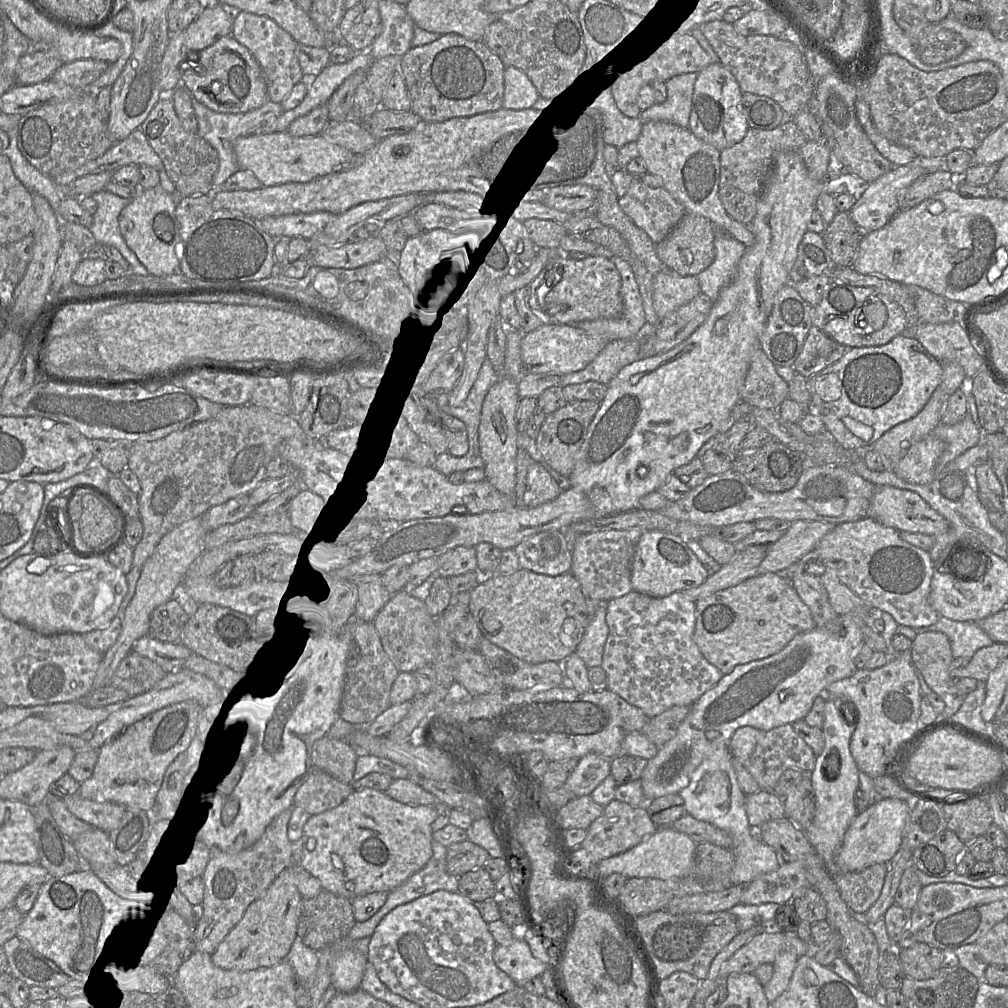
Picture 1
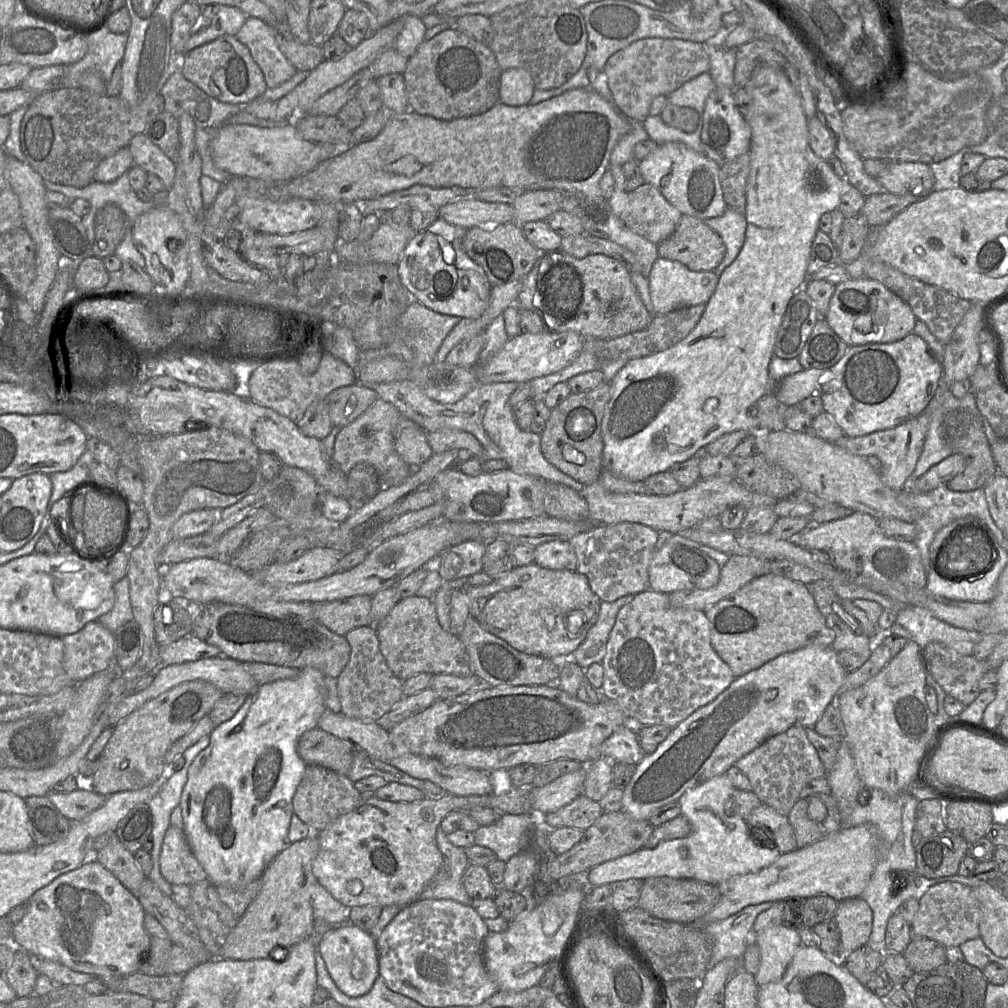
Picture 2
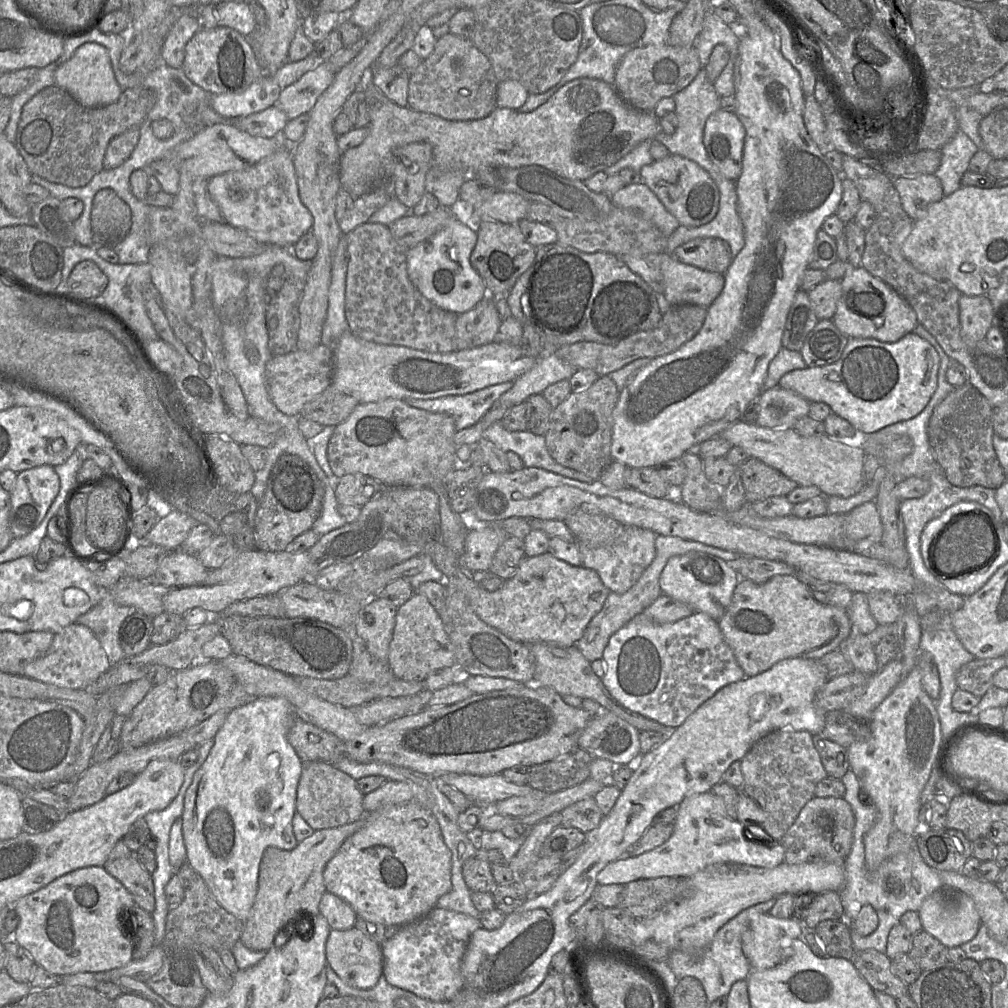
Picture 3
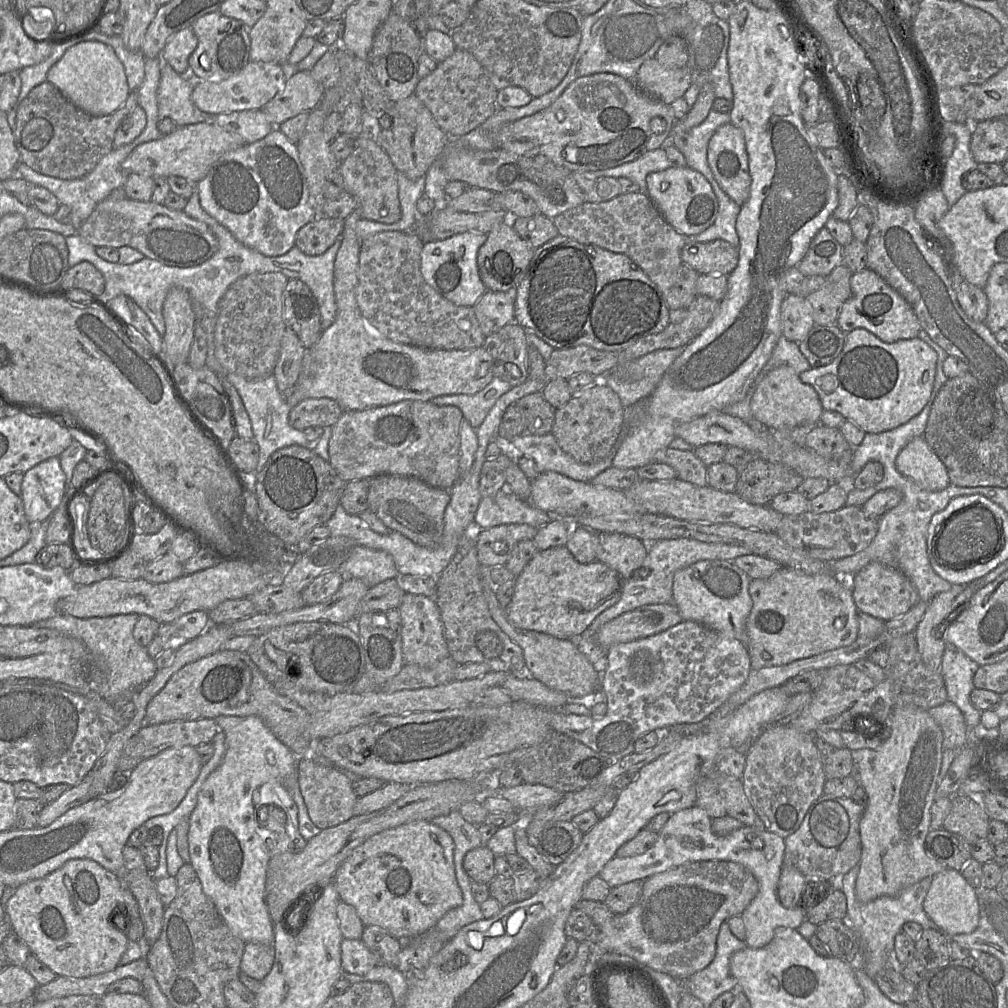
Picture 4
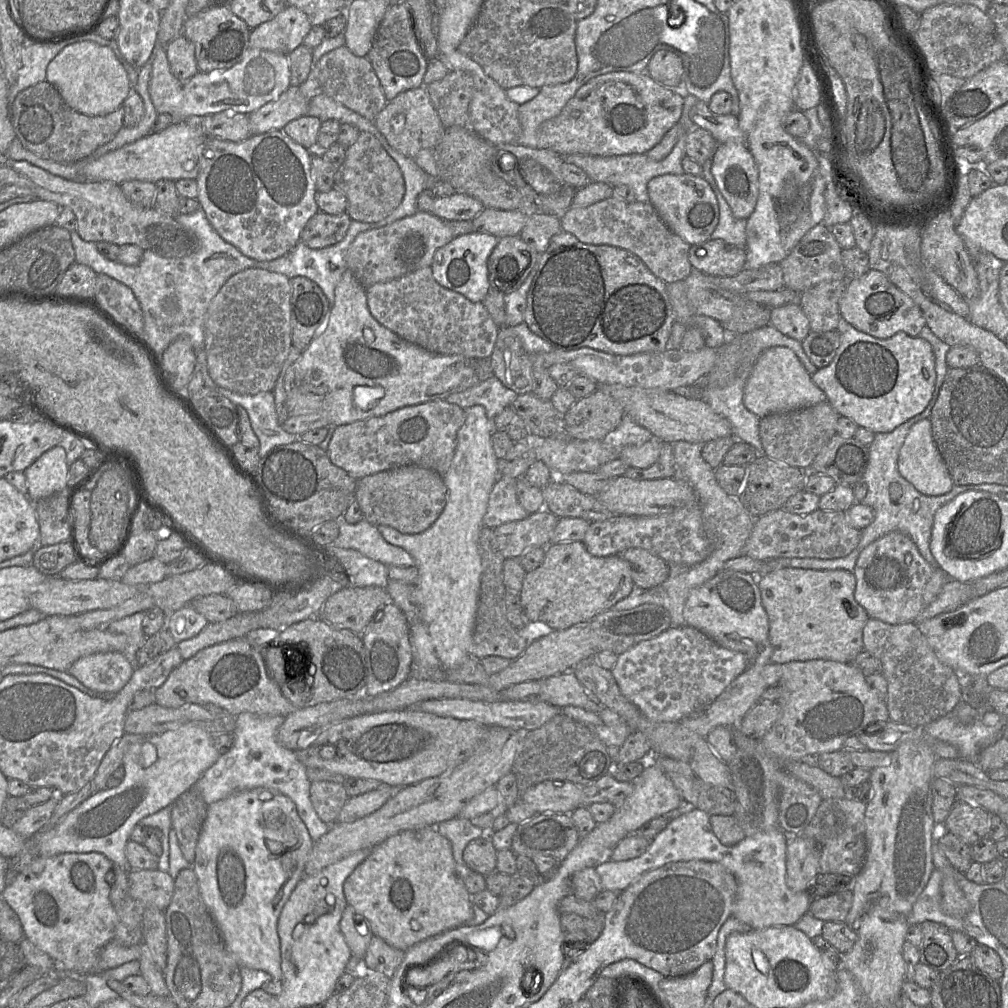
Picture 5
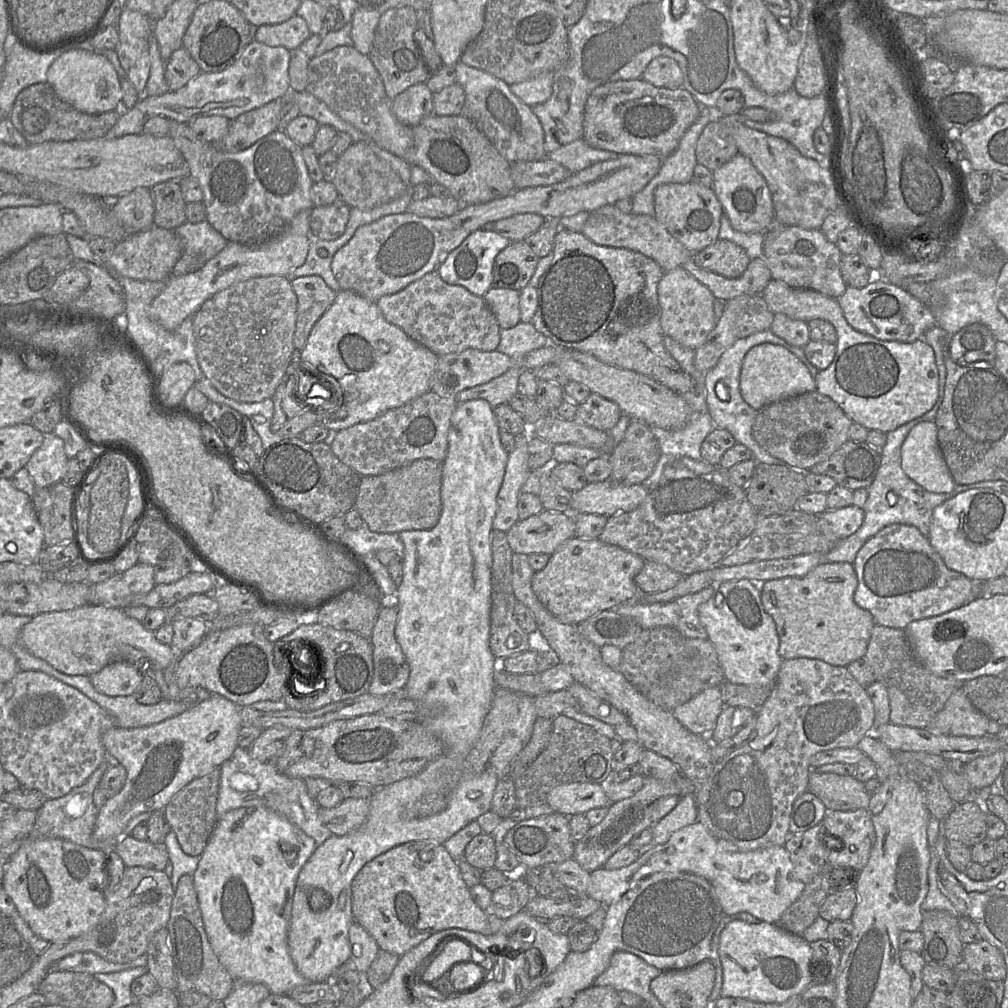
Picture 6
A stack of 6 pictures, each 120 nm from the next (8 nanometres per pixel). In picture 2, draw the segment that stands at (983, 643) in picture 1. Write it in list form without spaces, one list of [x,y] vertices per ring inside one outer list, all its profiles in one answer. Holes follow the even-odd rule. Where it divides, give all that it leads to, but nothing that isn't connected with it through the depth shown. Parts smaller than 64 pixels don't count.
[[[919,606],[901,609],[895,622],[911,633],[921,650],[930,642],[941,642],[961,655],[971,655],[981,639],[979,631],[953,626]]]

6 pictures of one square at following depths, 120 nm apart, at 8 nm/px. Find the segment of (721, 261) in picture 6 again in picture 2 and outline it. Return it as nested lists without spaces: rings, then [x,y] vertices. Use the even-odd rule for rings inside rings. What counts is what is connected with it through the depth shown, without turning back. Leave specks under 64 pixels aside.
[[[681,216],[673,233],[657,245],[659,257],[676,260],[692,271],[712,271],[726,252],[722,238],[705,222]]]

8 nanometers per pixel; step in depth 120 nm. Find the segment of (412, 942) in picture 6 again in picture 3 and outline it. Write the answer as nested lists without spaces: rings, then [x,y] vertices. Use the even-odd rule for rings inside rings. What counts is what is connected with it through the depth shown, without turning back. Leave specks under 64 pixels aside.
[[[414,800],[390,804],[363,815],[365,823],[347,838],[323,871],[326,891],[347,902],[356,914],[385,926],[413,923],[451,890],[451,851],[430,811]]]

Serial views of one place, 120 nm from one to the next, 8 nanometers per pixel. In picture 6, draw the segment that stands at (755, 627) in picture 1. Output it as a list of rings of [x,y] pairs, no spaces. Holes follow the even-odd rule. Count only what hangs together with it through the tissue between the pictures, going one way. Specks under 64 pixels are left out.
[[[849,562],[822,563],[804,576],[762,583],[761,602],[775,622],[781,659],[811,658],[846,667],[863,658],[876,623],[868,610],[854,602],[857,585],[854,565]]]

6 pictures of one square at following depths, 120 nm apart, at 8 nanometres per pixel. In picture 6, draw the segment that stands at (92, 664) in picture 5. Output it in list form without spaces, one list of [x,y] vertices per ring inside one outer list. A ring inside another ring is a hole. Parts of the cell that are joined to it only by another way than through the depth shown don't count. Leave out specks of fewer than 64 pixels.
[[[127,661],[112,662],[89,677],[98,692],[109,696],[133,695],[143,680],[133,662]]]

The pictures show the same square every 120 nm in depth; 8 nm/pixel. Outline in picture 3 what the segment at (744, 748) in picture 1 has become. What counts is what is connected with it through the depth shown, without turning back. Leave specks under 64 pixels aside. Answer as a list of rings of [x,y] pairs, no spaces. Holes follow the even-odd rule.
[[[772,731],[759,739],[741,760],[742,792],[753,799],[784,829],[794,823],[803,806],[814,797],[816,785],[828,777],[808,731]]]

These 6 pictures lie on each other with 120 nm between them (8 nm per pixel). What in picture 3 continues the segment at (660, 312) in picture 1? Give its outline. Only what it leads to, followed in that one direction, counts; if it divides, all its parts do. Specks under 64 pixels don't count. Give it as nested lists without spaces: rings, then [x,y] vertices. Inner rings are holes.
[[[673,255],[661,264],[663,296],[670,306],[692,304],[708,307],[721,294],[723,273],[709,272],[677,260]]]

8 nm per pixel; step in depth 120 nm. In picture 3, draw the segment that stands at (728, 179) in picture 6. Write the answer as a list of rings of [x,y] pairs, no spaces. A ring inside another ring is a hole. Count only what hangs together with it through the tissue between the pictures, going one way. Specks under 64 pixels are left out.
[[[719,109],[706,120],[703,144],[708,157],[727,179],[735,181],[742,171],[746,131],[734,112]]]

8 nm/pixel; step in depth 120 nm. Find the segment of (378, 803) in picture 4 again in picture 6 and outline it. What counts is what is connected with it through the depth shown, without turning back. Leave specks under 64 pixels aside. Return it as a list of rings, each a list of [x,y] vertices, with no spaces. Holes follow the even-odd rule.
[[[347,798],[334,808],[319,809],[324,825],[336,836],[345,835],[363,824],[370,811],[370,799]]]

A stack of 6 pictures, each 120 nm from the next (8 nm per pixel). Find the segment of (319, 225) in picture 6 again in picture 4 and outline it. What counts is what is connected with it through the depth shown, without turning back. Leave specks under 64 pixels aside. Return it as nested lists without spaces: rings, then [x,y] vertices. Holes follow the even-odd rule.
[[[316,217],[298,231],[295,245],[309,256],[323,254],[342,234],[343,228],[343,219]]]

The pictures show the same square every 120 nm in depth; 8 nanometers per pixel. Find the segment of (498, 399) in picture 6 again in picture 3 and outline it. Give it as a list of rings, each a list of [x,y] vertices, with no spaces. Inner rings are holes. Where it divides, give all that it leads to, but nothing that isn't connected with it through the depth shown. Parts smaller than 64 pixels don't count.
[[[503,382],[464,395],[436,399],[405,398],[403,401],[414,408],[452,416],[456,430],[460,431],[475,425],[499,397],[512,387],[513,382]]]

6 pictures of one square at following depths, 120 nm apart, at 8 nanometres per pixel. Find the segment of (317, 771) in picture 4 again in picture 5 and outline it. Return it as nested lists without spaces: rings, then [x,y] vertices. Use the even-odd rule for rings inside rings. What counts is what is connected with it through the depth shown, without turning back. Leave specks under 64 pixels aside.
[[[314,781],[310,784],[310,799],[319,818],[334,824],[348,800],[343,784],[330,781]]]

